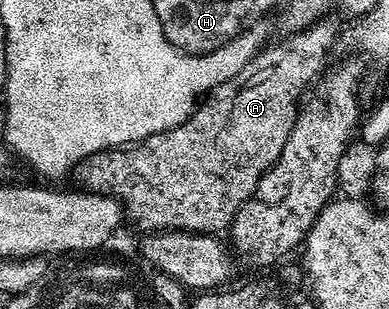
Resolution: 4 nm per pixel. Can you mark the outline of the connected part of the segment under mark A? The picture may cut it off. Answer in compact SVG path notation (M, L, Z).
M321 17L317 22L311 23L309 27L304 27L302 30L282 37L282 42L277 42L274 46L267 47L266 50L260 51L258 49L254 53L253 59L247 64L247 68L243 68L240 80L234 80L227 84L219 84L219 88L215 88L212 92L206 94L197 109L193 111L193 115L183 124L179 124L170 130L164 130L158 134L147 136L142 142L136 143L132 148L114 148L111 150L101 150L97 154L92 154L90 158L84 158L77 165L75 178L78 178L82 182L80 185L86 191L94 194L107 194L110 198L117 199L123 207L124 217L128 221L130 218L139 229L145 230L144 232L189 230L193 234L211 234L217 236L222 233L220 230L228 231L233 217L237 215L237 209L253 195L255 188L259 184L259 180L265 175L267 170L273 167L275 160L279 160L279 156L283 152L283 144L287 144L287 136L291 136L291 128L297 123L299 99L310 89L314 79L326 69L327 63L325 61L329 58L329 49L337 42L337 22L333 18L335 17Z

